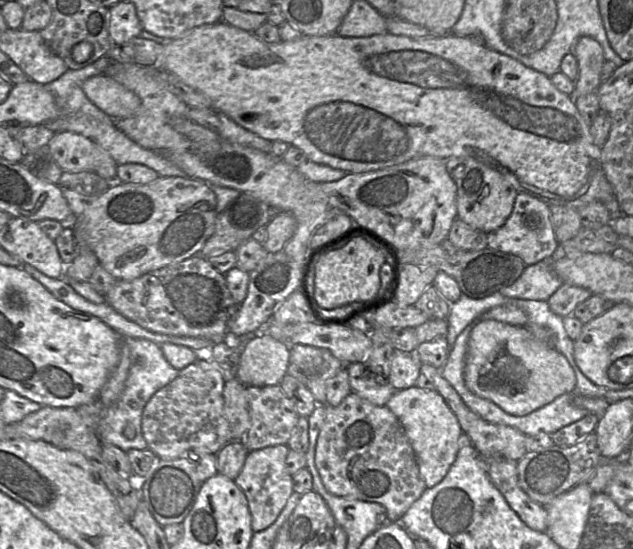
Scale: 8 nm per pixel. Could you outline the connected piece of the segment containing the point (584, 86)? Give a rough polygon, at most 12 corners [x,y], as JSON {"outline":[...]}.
{"outline":[[588,36],[575,42],[575,99],[597,90],[605,57]]}

